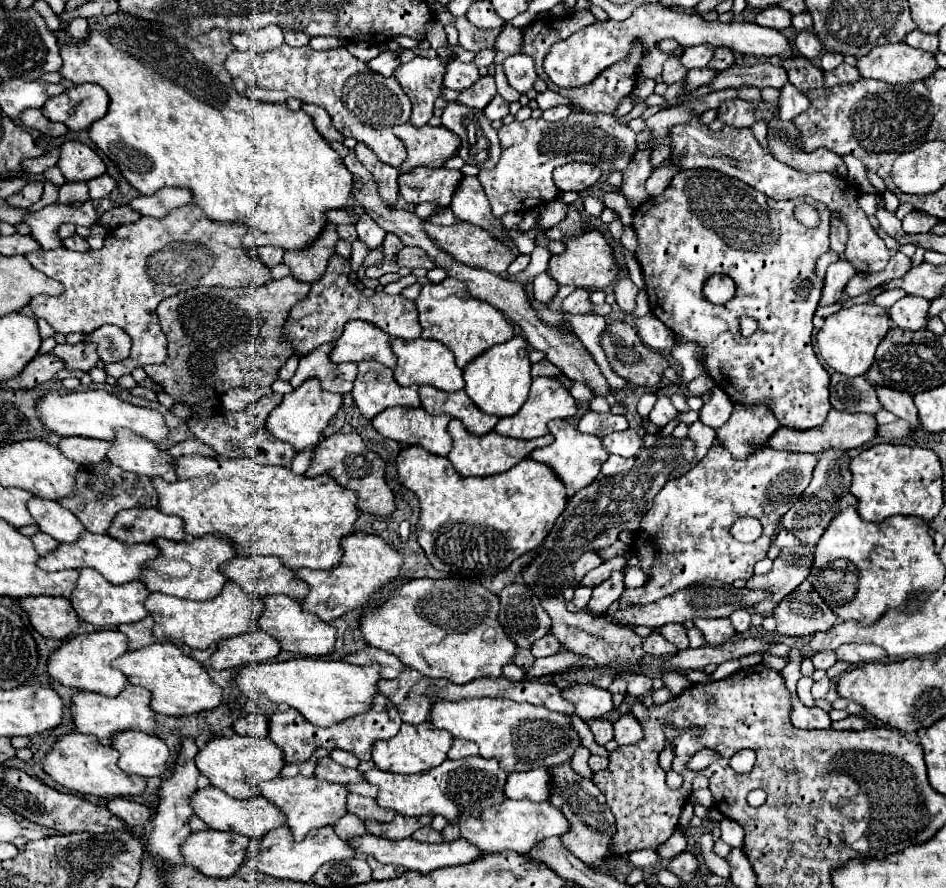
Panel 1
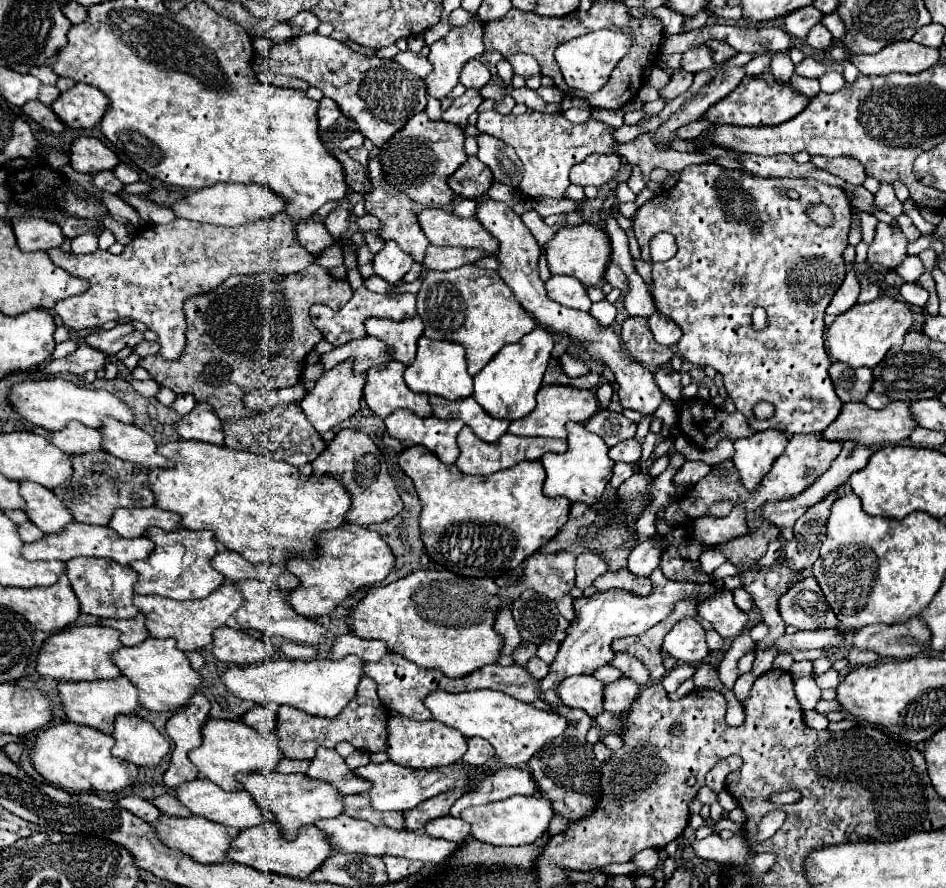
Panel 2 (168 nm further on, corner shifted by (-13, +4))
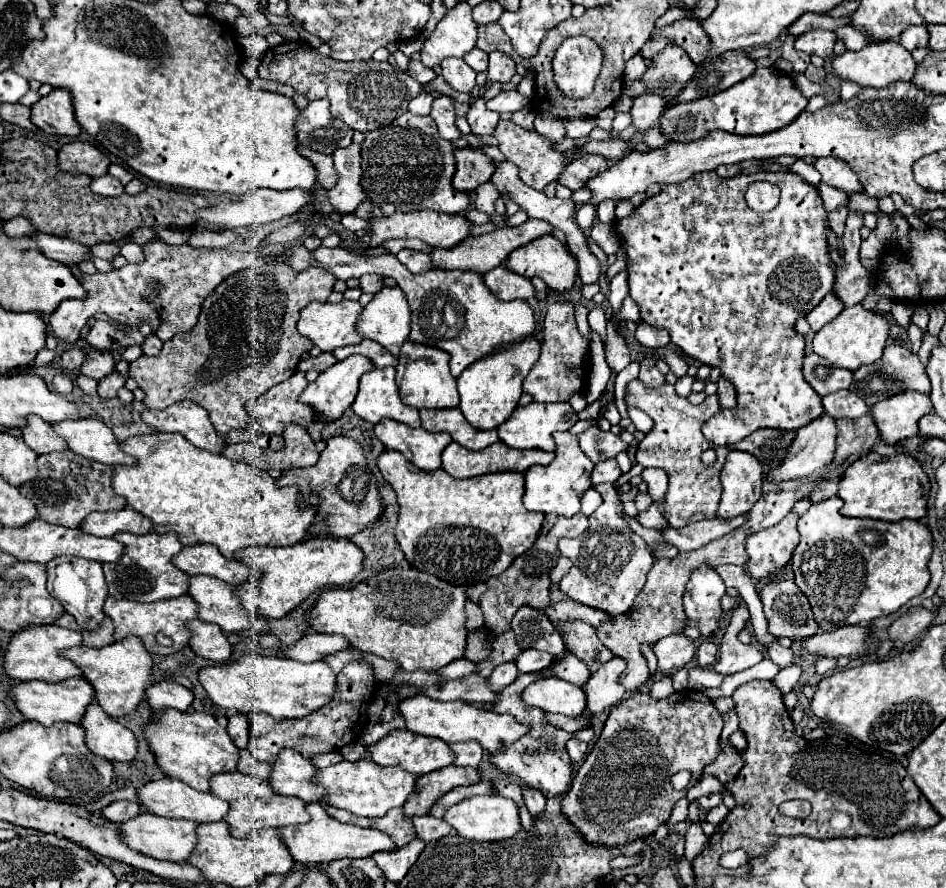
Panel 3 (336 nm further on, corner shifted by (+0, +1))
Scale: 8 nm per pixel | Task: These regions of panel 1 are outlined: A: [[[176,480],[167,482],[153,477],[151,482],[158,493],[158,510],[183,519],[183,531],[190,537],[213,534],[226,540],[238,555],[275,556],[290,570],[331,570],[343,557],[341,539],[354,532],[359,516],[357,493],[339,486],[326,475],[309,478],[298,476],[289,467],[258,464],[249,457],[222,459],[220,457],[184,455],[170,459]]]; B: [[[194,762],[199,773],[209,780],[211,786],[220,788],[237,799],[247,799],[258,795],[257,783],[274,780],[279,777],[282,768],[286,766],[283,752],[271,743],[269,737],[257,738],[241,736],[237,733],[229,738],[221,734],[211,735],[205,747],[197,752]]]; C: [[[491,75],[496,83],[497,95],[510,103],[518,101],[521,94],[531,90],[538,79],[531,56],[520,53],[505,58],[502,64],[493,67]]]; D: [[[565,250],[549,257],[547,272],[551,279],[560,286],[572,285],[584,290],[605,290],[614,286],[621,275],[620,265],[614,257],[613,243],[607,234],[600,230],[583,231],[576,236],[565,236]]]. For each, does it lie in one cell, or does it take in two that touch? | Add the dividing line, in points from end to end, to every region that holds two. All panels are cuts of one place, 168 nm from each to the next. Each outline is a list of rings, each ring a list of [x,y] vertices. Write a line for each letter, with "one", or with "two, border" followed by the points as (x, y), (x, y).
A: one
B: one
C: two, border (502, 64), (502, 71), (506, 81), (520, 94)
D: one

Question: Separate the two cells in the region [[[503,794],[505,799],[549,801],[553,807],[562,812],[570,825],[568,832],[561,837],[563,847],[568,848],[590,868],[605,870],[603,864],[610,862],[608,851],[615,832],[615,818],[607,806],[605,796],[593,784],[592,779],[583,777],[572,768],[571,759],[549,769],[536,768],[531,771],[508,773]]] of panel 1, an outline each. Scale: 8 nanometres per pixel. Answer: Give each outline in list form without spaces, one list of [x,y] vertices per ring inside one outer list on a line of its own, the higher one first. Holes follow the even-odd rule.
[[[571,759],[550,767],[549,770],[551,771],[549,803],[562,812],[570,825],[568,832],[561,837],[563,847],[568,848],[590,868],[605,870],[603,864],[610,862],[608,851],[615,832],[615,818],[607,806],[605,796],[593,784],[592,779],[583,777],[572,768]]]
[[[536,768],[531,771],[511,772],[503,787],[505,799],[545,802],[550,799],[551,771]]]

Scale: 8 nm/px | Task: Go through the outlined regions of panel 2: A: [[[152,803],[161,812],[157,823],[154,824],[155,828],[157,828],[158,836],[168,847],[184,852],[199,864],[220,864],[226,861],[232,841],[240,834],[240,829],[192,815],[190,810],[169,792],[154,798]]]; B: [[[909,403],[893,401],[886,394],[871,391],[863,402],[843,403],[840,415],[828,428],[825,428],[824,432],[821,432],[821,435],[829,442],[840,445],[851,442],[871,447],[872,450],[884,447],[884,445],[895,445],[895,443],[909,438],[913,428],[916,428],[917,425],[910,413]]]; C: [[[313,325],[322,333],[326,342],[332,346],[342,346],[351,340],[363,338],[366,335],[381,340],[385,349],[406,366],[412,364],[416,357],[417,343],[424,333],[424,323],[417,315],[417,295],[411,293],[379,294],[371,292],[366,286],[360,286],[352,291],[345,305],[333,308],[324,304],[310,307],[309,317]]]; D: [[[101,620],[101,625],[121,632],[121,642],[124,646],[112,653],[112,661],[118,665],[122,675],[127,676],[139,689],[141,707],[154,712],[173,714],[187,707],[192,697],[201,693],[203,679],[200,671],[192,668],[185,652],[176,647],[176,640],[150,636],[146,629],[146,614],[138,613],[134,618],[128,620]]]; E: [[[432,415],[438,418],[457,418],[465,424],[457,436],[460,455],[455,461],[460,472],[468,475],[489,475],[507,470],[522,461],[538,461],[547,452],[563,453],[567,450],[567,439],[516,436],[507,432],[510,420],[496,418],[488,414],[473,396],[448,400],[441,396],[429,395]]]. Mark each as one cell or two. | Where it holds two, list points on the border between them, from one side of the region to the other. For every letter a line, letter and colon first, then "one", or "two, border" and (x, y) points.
A: two, border (161, 814), (163, 812), (178, 817), (193, 815)
B: two, border (862, 402), (873, 408), (881, 408), (892, 402)
C: two, border (417, 315), (401, 320), (378, 316), (368, 317), (364, 321), (364, 329), (367, 334)
D: two, border (151, 637), (144, 639), (136, 645), (124, 646)
E: two, border (465, 426), (468, 426), (481, 439), (491, 442), (506, 432)

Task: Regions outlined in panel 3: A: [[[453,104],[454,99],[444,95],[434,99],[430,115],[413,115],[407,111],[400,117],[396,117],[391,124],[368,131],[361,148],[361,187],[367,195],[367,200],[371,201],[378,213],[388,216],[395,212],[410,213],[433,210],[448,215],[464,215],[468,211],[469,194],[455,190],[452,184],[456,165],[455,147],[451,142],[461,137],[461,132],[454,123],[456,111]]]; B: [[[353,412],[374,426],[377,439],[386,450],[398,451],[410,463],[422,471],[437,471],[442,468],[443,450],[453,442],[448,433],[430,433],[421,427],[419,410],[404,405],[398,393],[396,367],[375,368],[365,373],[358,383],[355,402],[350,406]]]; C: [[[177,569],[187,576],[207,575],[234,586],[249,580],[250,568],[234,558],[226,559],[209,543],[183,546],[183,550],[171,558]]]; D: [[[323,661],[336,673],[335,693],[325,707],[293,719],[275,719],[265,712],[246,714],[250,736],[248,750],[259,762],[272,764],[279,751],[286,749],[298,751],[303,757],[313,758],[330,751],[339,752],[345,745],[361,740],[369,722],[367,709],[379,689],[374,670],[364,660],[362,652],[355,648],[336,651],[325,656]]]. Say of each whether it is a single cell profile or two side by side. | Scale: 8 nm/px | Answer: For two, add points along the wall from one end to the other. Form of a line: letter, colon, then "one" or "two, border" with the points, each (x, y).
A: two, border (430, 115), (438, 132), (450, 142)
B: two, border (373, 425), (383, 418), (388, 418), (398, 420), (412, 427), (420, 427)
C: one
D: two, border (363, 660), (356, 659), (348, 662), (336, 674)

